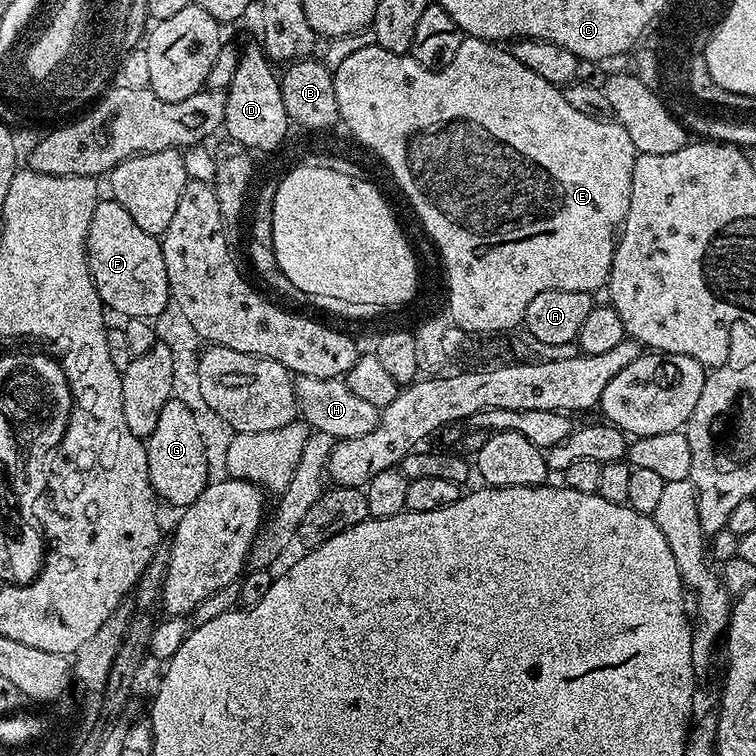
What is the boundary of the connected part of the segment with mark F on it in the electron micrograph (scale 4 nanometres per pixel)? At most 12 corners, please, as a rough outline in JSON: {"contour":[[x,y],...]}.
{"contour":[[117,200],[90,218],[88,269],[105,309],[170,308],[160,241]]}

